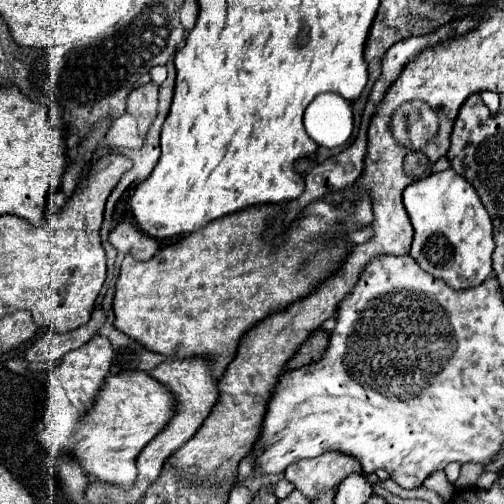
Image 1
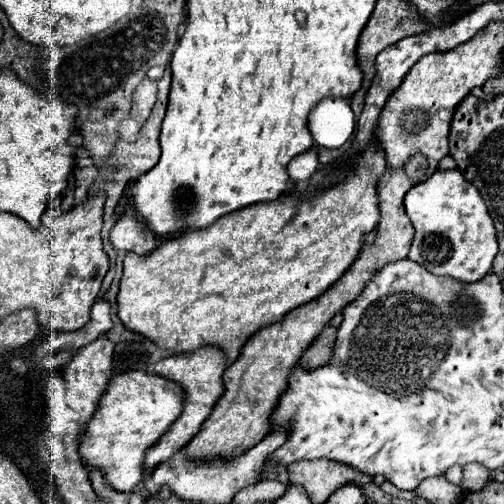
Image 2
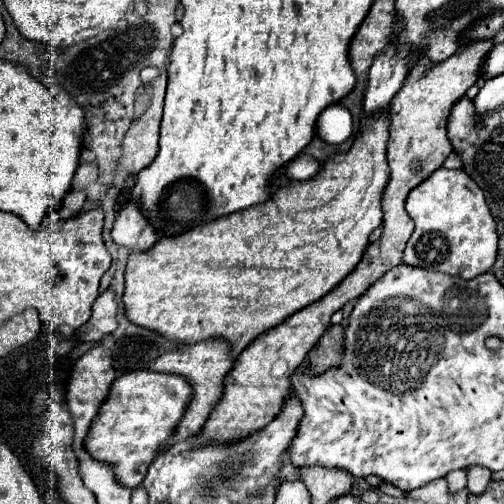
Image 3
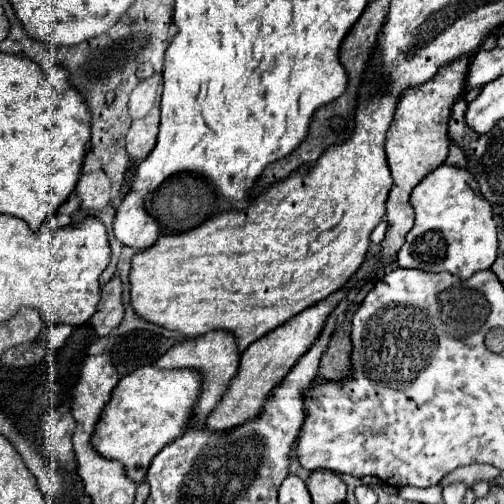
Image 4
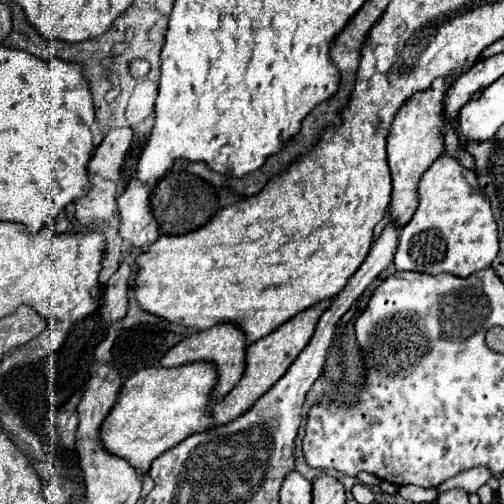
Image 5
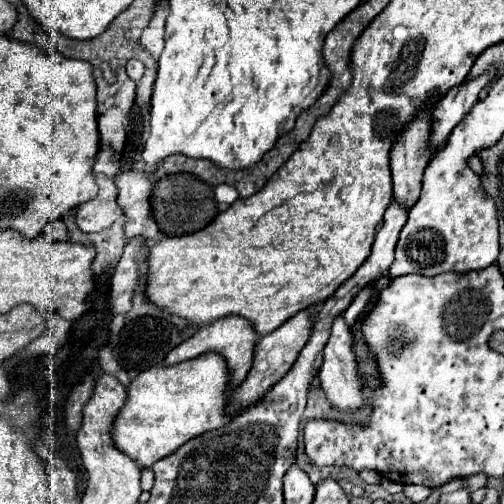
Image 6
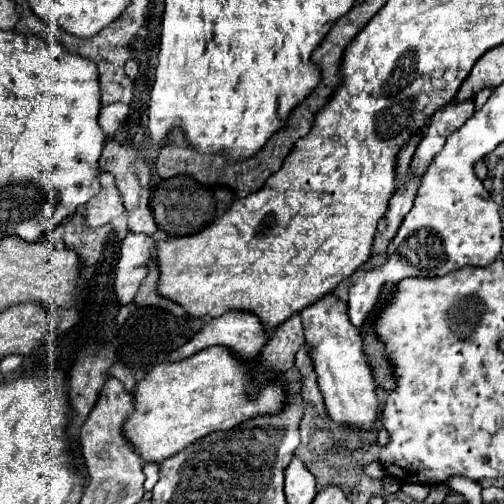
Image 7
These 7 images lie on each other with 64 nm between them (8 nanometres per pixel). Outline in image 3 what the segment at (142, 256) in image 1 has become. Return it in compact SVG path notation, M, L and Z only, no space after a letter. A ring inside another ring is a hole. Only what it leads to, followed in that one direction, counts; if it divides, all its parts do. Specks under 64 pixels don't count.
M130 202L116 216L112 228L112 240L114 244L124 246L128 250L146 252L158 242L158 236L154 226L144 218L140 208L136 206L136 202Z

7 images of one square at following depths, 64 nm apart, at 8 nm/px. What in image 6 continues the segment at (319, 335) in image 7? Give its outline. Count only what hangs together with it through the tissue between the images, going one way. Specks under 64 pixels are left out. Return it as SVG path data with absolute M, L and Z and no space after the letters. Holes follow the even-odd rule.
M338 316L338 318L334 320L334 324L332 324L328 344L324 346L324 362L322 362L322 366L320 366L318 380L320 380L320 386L322 386L322 390L326 392L328 400L330 400L338 410L354 412L354 410L358 410L358 408L364 406L362 380L358 378L356 360L354 360L354 354L352 354L352 332L350 332L350 326L344 322L342 316Z

